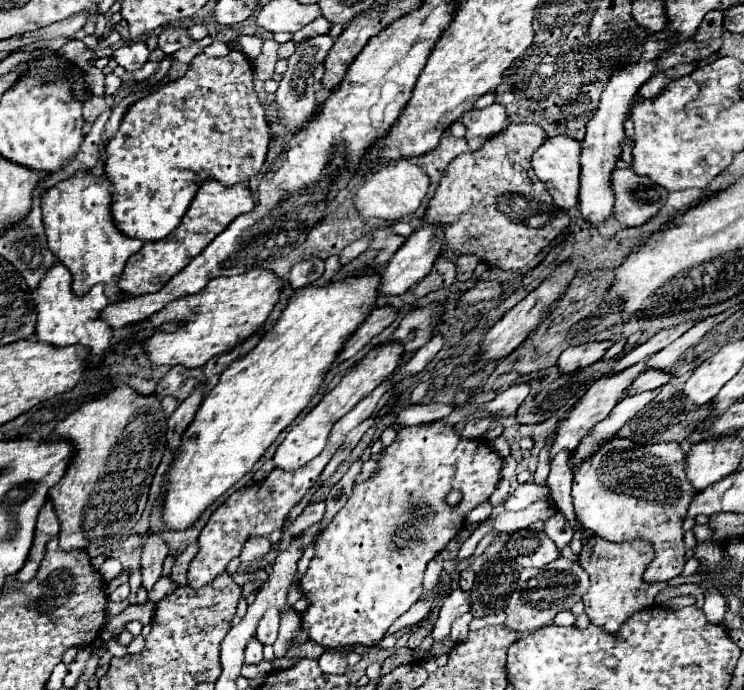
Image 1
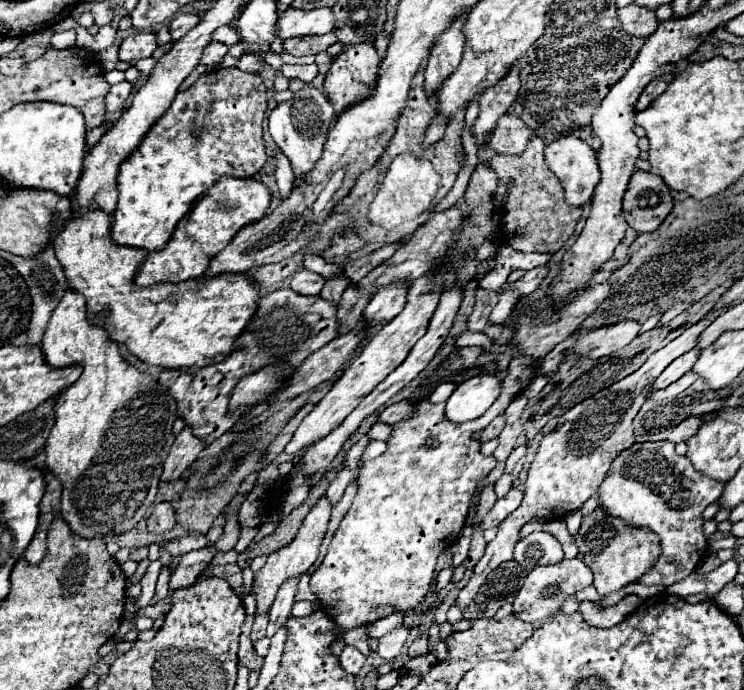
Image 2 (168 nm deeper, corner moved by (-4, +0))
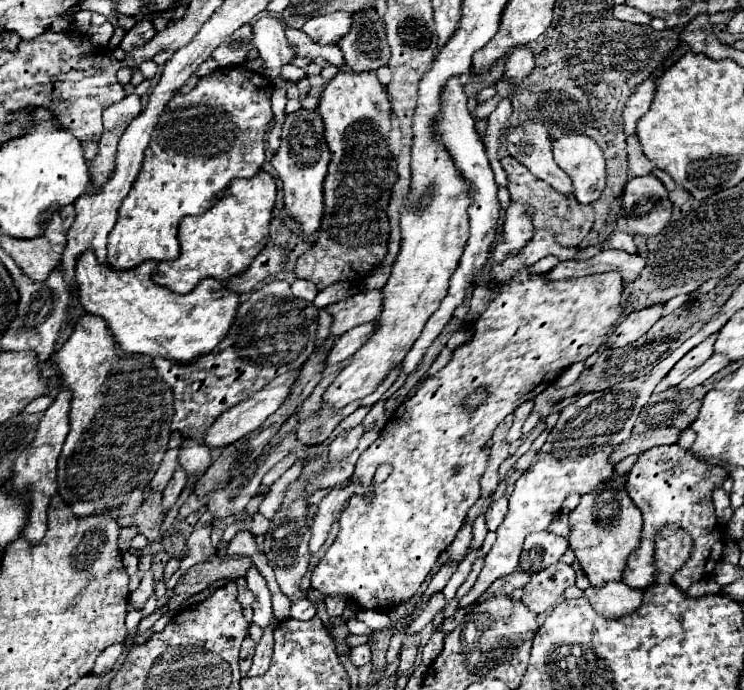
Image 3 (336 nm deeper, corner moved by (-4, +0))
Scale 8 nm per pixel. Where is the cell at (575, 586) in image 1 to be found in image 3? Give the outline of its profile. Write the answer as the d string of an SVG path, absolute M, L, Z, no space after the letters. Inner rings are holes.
M555 563L531 577L525 585L523 603L535 613L545 613L561 601L569 585L575 585L575 569L565 563Z

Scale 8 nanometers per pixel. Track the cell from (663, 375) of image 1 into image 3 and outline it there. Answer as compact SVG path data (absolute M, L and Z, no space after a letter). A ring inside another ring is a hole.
M711 335L711 337L707 337L703 343L699 343L697 347L693 347L683 359L679 359L679 361L675 363L675 367L667 373L665 381L667 381L671 387L675 387L675 385L679 385L689 373L693 373L697 367L701 367L701 365L713 355L715 339L717 339L717 335Z

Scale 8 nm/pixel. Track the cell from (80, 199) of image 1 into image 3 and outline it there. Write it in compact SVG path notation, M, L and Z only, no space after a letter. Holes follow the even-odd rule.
M87 251L81 255L81 259L77 263L79 303L83 305L83 309L87 313L99 315L107 321L113 337L117 339L117 343L121 345L121 349L125 353L165 357L175 363L189 363L201 355L211 353L219 345L219 341L227 335L227 329L231 327L231 323L235 319L237 307L239 307L239 295L215 279L203 279L191 293L179 295L167 287L153 283L151 275L153 275L155 267L157 267L157 261L147 261L129 271L115 271L109 265L99 265L95 261L93 251Z

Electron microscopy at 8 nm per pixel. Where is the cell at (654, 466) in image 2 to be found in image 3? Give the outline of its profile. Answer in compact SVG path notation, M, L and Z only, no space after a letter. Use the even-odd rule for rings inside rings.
M659 445L639 455L639 461L627 475L627 491L633 499L633 503L641 509L645 531L647 531L647 549L635 549L631 553L633 561L627 561L623 571L623 583L633 589L645 589L655 581L655 559L653 559L653 537L657 531L669 523L675 523L693 537L693 551L691 559L685 563L683 569L675 573L675 585L683 591L687 591L693 583L711 577L715 565L723 557L723 529L717 523L715 507L711 501L711 491L715 487L721 487L727 479L727 471L723 467L707 465L699 461L697 457L689 455L687 449L679 445Z

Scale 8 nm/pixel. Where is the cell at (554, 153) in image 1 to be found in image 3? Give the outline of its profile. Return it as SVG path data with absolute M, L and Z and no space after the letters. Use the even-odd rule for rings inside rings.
M563 135L553 143L555 163L571 177L575 199L593 203L605 189L605 157L599 145L585 135Z

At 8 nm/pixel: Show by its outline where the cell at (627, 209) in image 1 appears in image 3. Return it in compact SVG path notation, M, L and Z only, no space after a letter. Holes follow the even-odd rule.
M655 175L631 177L623 191L623 217L637 235L657 235L673 213L669 191Z

